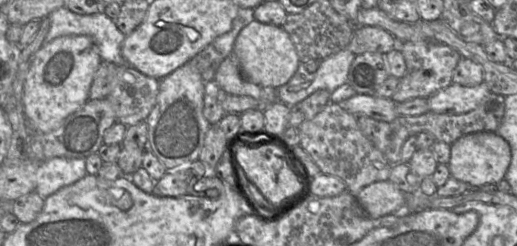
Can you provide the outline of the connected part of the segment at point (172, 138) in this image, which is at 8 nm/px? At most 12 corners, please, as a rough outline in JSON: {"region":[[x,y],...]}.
{"region":[[189,61],[159,81],[147,149],[167,171],[199,159],[211,126]]}

